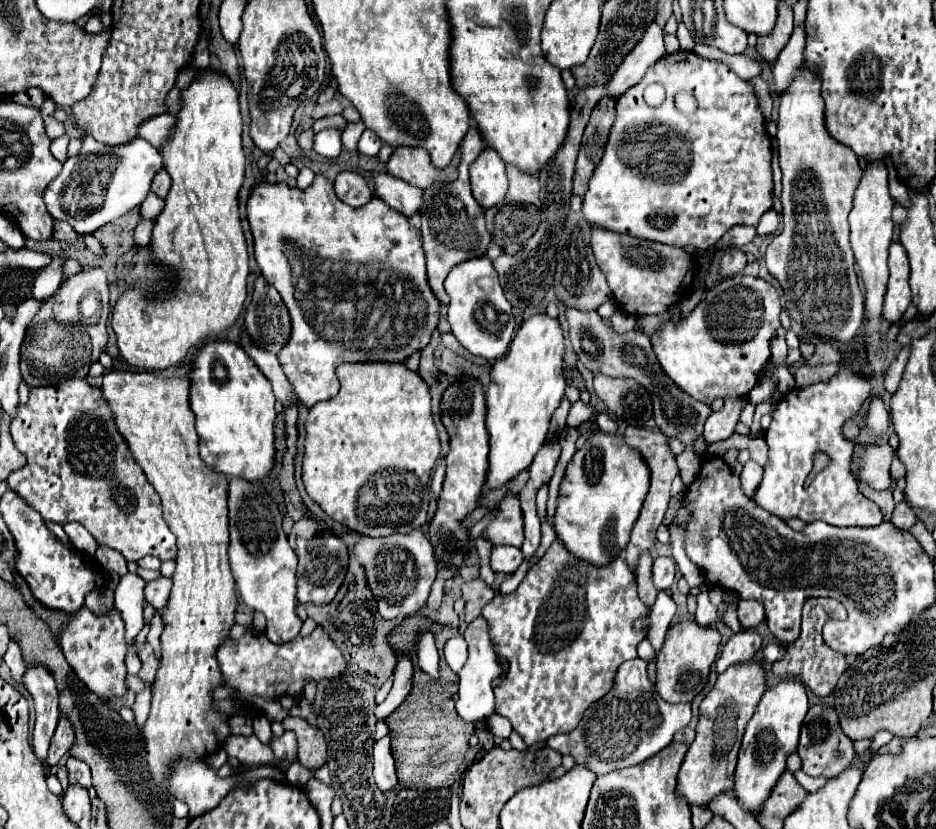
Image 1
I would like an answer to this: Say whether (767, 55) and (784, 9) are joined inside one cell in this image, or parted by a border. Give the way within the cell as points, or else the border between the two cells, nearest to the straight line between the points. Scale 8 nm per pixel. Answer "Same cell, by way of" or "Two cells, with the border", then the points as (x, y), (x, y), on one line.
Same cell, by way of (771, 46)

